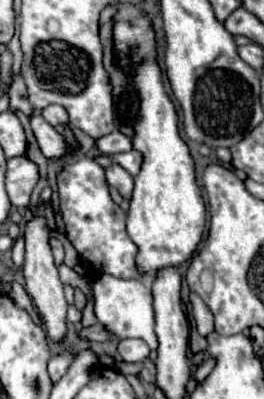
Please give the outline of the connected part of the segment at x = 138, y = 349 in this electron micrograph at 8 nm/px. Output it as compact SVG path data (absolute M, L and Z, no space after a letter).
M127 338L119 342L119 354L125 362L143 362L149 356L149 346L139 338Z

